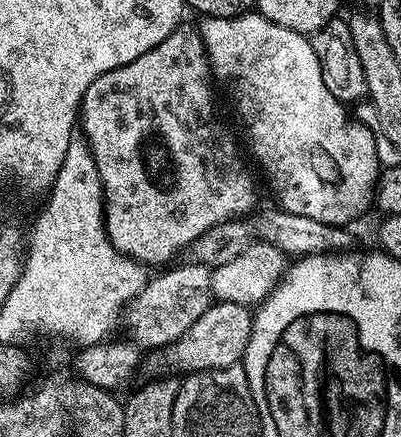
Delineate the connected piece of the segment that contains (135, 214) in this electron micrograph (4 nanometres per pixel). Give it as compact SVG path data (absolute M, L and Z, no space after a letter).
M180 24L179 28L171 32L168 37L161 39L161 43L157 43L157 47L153 47L149 51L145 51L145 55L133 59L133 63L125 63L113 71L105 71L105 75L97 75L97 79L93 79L93 83L89 83L83 101L79 105L77 121L81 126L82 136L87 138L87 146L91 149L99 172L100 183L103 185L103 225L107 228L107 238L111 240L111 246L118 253L132 257L144 267L170 266L176 260L174 257L182 249L183 252L190 250L191 244L197 239L201 239L201 235L205 235L205 231L217 227L219 223L242 218L247 215L243 213L249 212L255 205L255 181L251 178L251 173L247 170L247 165L243 162L243 157L239 154L234 139L223 137L223 125L215 118L216 86L213 84L211 64L207 61L207 48L203 37L194 24L187 24Z

